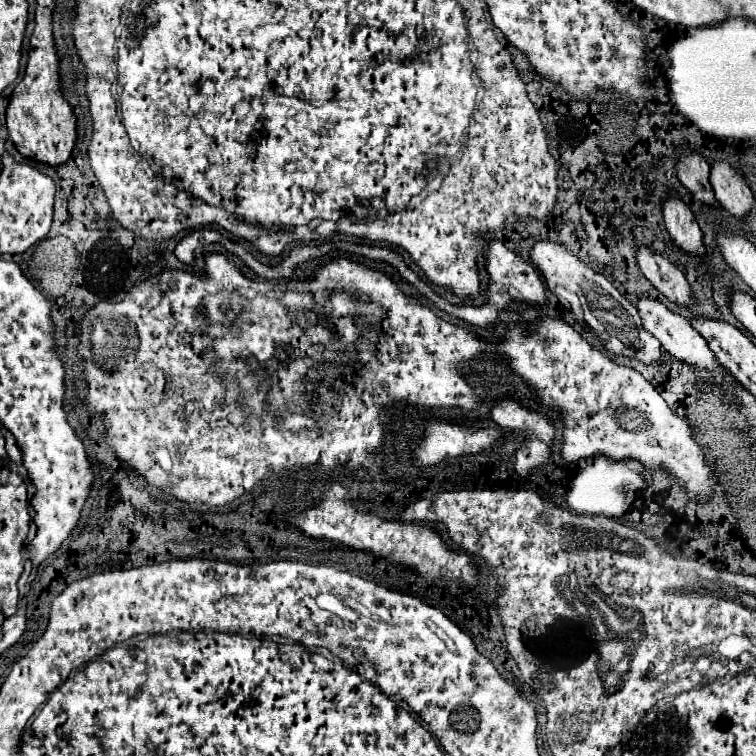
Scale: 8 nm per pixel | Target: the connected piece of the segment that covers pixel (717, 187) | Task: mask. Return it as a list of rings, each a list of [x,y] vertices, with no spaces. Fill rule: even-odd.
[[[715,162],[711,166],[711,186],[715,190],[715,198],[721,206],[737,220],[745,222],[749,212],[755,206],[755,196],[751,188],[745,184],[743,176],[737,174],[731,164]]]

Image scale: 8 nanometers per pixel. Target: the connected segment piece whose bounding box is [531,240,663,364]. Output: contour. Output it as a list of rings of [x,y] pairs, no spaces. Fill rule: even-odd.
[[[539,240],[531,250],[531,258],[543,272],[549,292],[557,296],[561,306],[569,310],[577,322],[587,324],[595,334],[605,338],[605,342],[609,344],[609,348],[605,348],[607,352],[625,358],[637,356],[637,360],[641,360],[643,364],[655,364],[663,358],[659,340],[653,334],[645,332],[641,318],[637,316],[637,308],[625,296],[621,296],[621,292],[605,276],[593,272],[563,244],[553,240]]]

